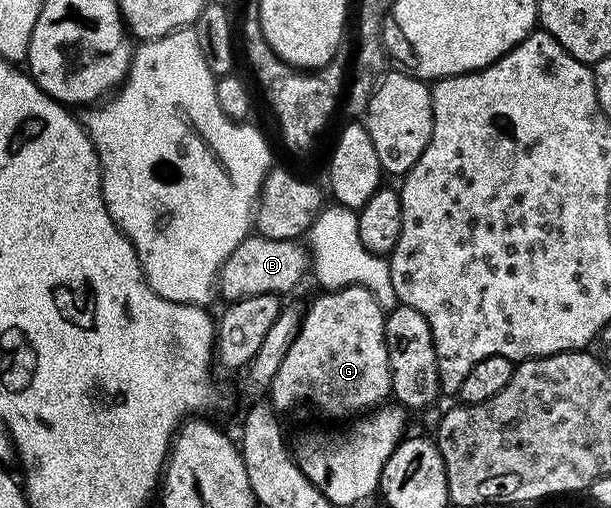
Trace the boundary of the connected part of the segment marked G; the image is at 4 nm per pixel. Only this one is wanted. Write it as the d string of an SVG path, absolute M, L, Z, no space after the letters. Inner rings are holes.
M357 284L349 288L324 290L319 294L321 296L312 305L307 305L298 338L294 338L294 346L290 346L286 358L282 358L282 366L278 366L278 374L274 374L270 403L280 414L309 404L314 411L321 412L332 420L347 421L349 418L367 414L373 408L379 408L392 396L390 358L386 354L384 333L386 312L378 306L370 290Z

